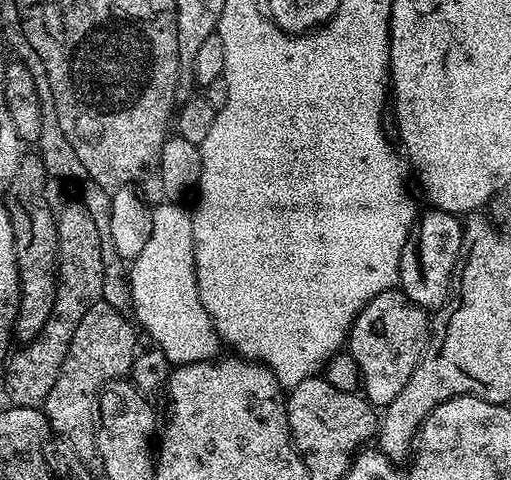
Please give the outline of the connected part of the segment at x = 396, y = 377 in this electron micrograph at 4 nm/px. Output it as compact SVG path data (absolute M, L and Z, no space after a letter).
M400 288L375 296L359 312L349 330L347 350L355 356L355 364L359 364L364 397L374 407L389 406L391 400L403 392L407 380L411 380L411 372L415 372L425 353L430 329L430 315L421 306L415 305Z

